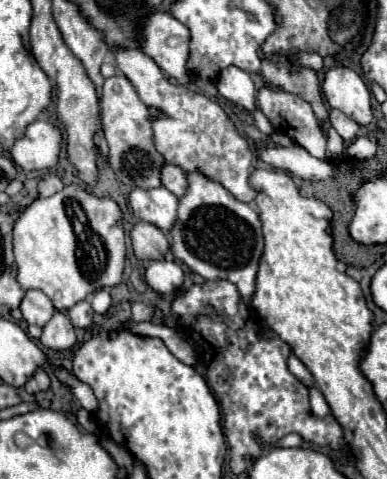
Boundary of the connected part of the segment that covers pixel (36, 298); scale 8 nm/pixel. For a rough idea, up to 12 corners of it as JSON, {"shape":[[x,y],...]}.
{"shape":[[29,290],[21,302],[27,324],[45,326],[55,306],[41,290]]}

